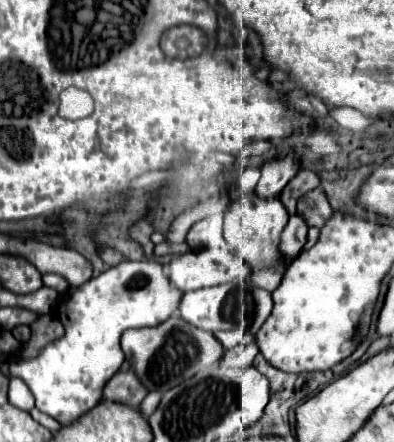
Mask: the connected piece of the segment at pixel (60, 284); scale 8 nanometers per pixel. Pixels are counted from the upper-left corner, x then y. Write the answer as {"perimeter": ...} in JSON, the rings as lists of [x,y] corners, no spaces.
{"perimeter":[[[46,274],[46,276],[44,276],[44,284],[50,286],[50,288],[54,288],[54,290],[58,290],[58,292],[70,288],[68,282],[66,282],[62,276],[58,276],[58,274]]]}

